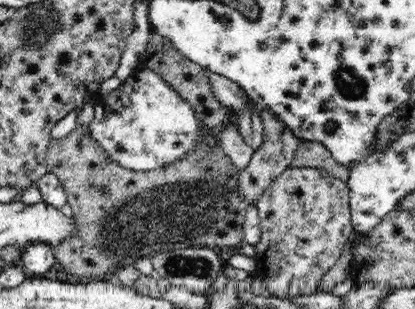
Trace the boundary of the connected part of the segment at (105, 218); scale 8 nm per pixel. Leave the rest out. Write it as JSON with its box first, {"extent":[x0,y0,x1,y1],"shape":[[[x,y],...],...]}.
{"extent":[45,32,248,279],"shape":[[[156,32],[151,33],[145,50],[138,55],[139,68],[157,72],[169,87],[193,106],[197,121],[201,124],[199,141],[193,151],[183,155],[179,161],[149,172],[135,172],[106,157],[90,135],[89,125],[77,124],[71,133],[62,138],[53,138],[45,154],[47,172],[54,174],[64,187],[68,197],[68,209],[75,214],[76,233],[57,246],[56,262],[65,273],[77,277],[111,279],[116,268],[133,265],[133,259],[143,256],[141,249],[151,243],[185,243],[189,247],[235,247],[244,239],[243,221],[247,213],[248,200],[243,198],[239,188],[239,170],[224,153],[219,144],[220,127],[226,122],[231,109],[215,101],[210,95],[207,71],[185,57],[173,43]]]}

